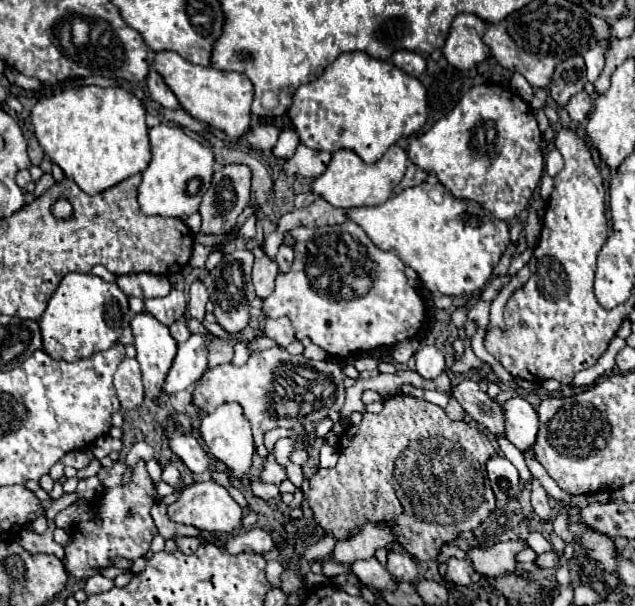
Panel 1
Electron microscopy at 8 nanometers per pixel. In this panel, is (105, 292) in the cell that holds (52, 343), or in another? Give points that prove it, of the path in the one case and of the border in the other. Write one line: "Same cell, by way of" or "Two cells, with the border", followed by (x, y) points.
Same cell, by way of (46, 339), (50, 326)

